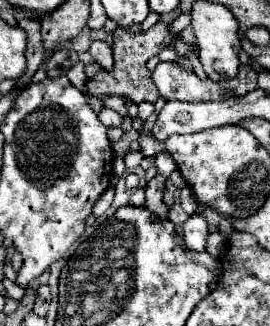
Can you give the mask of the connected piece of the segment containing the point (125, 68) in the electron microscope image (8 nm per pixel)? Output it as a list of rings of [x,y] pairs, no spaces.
[[[155,24],[151,30],[147,32],[129,32],[129,30],[115,30],[113,32],[113,40],[115,40],[115,68],[111,72],[99,72],[95,78],[87,80],[87,90],[93,96],[103,96],[103,94],[111,94],[111,78],[115,78],[115,90],[121,96],[131,96],[133,102],[155,102],[157,100],[157,86],[153,84],[151,72],[147,70],[145,62],[153,56],[157,56],[165,46],[181,46],[181,56],[187,54],[189,50],[195,50],[195,46],[183,44],[179,42],[179,38],[169,32],[169,26],[165,24]]]

